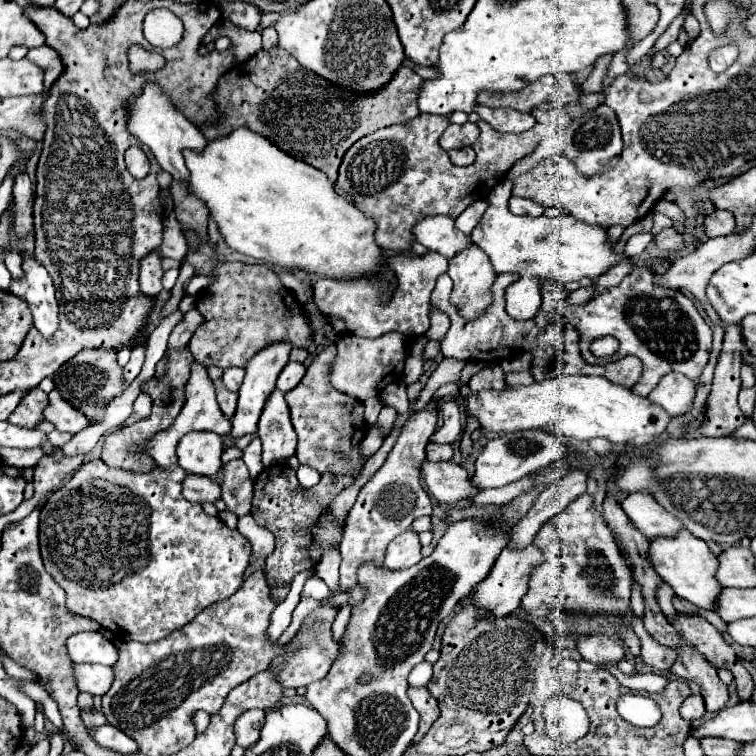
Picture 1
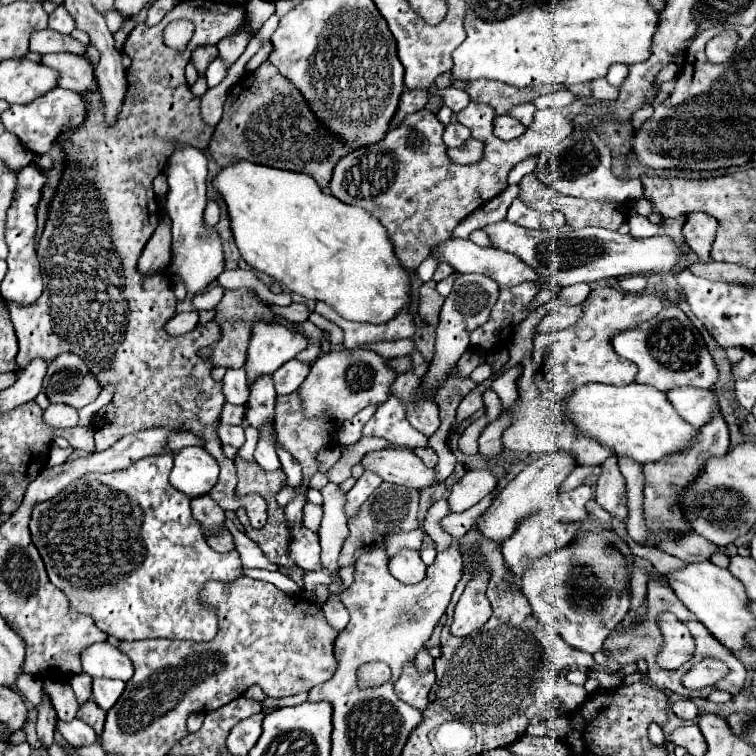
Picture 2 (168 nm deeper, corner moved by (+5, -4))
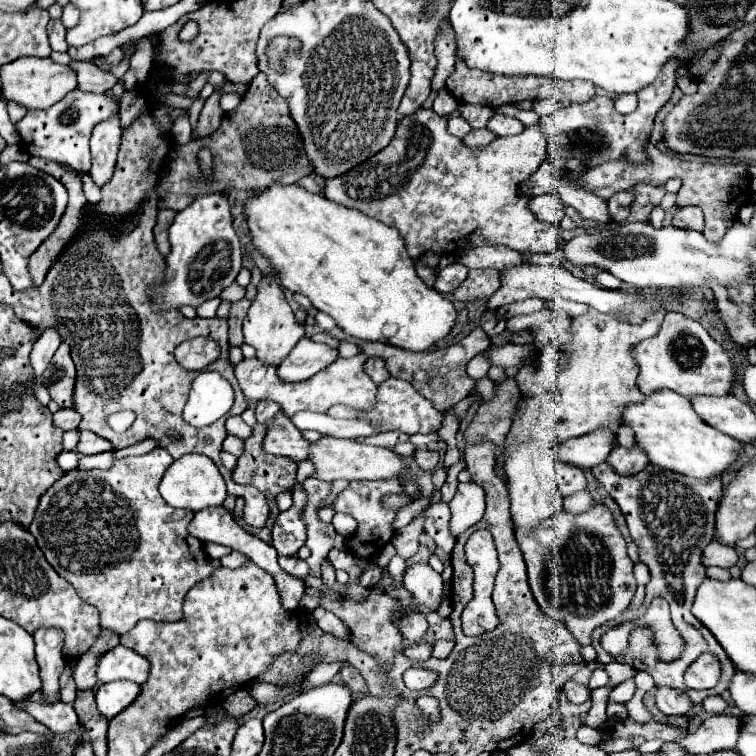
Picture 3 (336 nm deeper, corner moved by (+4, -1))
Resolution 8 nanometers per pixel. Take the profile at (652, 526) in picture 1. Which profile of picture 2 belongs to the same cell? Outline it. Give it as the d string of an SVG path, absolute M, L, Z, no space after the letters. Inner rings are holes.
M688 532L684 538L678 540L668 540L664 538L662 542L658 542L660 550L678 556L684 562L696 562L696 560L710 560L710 556L714 552L718 552L718 546L710 544L708 540L704 540L702 536L698 536L696 532Z

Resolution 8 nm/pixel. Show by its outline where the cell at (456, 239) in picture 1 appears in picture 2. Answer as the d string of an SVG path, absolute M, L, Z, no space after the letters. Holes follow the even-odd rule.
M450 238L442 244L438 244L432 252L436 252L436 256L440 258L440 262L448 262L454 266L456 272L478 272L484 276L490 276L500 288L510 288L516 284L522 284L524 280L532 280L534 284L540 284L544 288L562 288L560 284L552 284L550 280L544 280L544 276L536 276L536 272L532 272L532 268L528 268L518 256L510 254L510 252L500 252L496 248L482 248L478 244L474 244L472 240L460 240L460 238Z

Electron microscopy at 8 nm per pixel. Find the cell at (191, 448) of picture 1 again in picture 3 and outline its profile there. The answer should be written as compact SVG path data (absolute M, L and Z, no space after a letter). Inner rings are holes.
M197 453L183 455L171 463L171 467L163 475L159 493L171 507L183 507L183 509L191 509L191 511L201 511L211 505L217 507L227 497L225 481L217 469L217 465L209 457L197 455Z

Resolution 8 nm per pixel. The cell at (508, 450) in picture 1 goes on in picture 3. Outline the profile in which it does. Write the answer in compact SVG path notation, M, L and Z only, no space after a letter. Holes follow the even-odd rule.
M469 481L459 483L455 497L449 503L451 507L451 533L459 537L467 527L473 527L485 513L485 491Z

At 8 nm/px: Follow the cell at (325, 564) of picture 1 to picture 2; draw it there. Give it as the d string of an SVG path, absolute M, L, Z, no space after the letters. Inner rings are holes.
M336 596L328 598L328 604L322 608L322 612L324 612L324 618L328 620L328 624L332 624L332 628L338 634L346 628L346 624L348 624L348 612L346 612L346 608L342 606L342 602Z

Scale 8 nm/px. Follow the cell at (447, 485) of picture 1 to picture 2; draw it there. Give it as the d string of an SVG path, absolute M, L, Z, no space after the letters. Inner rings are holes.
M388 448L380 452L368 452L360 460L364 470L374 472L380 476L384 482L390 484L400 484L408 488L430 488L436 486L434 470L424 466L424 462L408 448Z

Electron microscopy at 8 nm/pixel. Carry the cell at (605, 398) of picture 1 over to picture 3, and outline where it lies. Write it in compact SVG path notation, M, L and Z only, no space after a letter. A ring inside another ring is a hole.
M669 389L653 391L651 395L645 395L643 401L625 405L621 409L621 425L633 429L635 441L647 453L649 463L697 479L707 479L711 475L721 477L737 459L741 447L737 439L701 421L687 397Z

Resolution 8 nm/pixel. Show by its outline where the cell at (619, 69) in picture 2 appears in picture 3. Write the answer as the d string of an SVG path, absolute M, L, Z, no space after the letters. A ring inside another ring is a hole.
M635 93L617 95L617 99L615 99L615 109L617 109L619 113L627 115L627 113L635 111L635 107L637 107L637 95L635 95Z

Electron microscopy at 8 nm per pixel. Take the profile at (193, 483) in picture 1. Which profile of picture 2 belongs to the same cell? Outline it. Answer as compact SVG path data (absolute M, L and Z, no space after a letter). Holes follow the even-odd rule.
M210 496L192 500L192 514L198 520L198 524L202 526L204 534L216 534L226 522L224 510Z

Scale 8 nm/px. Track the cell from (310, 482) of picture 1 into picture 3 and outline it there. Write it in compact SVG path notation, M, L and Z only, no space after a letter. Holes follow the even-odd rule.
M336 513L335 518L332 518L332 524L335 530L345 537L351 537L357 527L355 519L344 513Z

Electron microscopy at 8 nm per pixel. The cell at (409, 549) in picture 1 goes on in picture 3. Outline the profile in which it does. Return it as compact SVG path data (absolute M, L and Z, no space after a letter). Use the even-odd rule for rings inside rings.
M415 563L405 569L403 585L425 605L427 609L435 611L441 603L441 589L443 579L437 571L433 571L427 563Z

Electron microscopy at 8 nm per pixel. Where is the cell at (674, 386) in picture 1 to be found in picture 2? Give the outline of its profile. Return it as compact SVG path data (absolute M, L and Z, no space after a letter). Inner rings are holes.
M684 386L684 388L674 388L672 392L666 394L672 406L676 408L676 412L696 428L702 428L702 424L708 424L712 416L720 412L718 394L714 390Z

